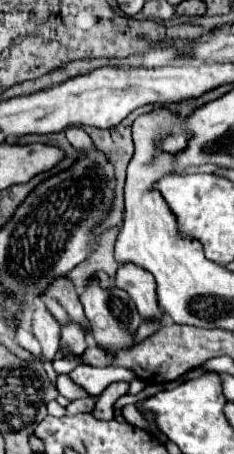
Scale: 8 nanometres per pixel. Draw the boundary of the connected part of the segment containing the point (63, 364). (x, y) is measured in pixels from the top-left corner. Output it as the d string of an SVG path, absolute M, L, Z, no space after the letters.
M65 358L53 361L52 366L57 374L69 374L78 364L83 363L79 358L68 360Z

